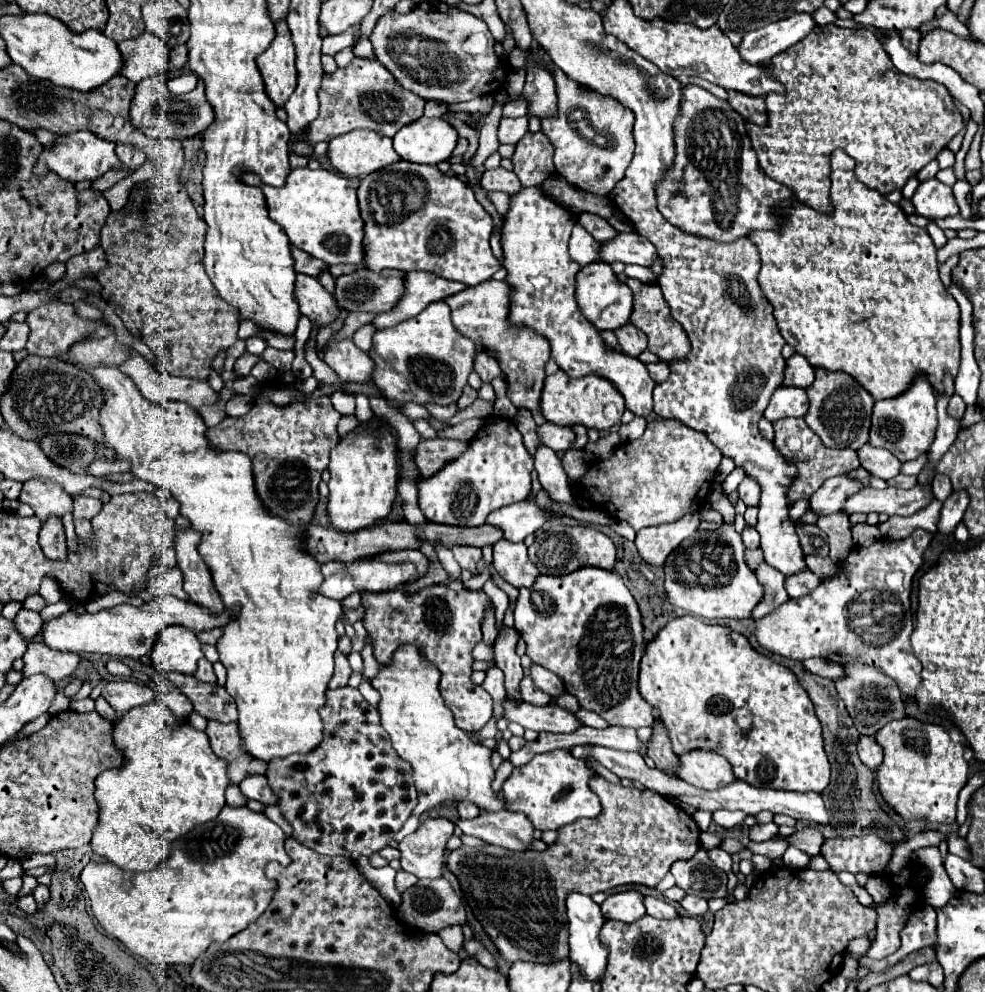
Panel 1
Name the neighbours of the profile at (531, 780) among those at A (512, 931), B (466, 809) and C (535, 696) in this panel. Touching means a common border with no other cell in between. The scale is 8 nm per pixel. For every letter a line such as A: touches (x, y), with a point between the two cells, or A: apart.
A: touches (586, 817)
B: apart
C: apart

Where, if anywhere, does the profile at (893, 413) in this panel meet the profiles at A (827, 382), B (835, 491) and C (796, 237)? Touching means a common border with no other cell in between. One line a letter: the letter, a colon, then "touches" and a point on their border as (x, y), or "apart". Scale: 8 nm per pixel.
A: touches (871, 421)
B: apart
C: touches (910, 387)

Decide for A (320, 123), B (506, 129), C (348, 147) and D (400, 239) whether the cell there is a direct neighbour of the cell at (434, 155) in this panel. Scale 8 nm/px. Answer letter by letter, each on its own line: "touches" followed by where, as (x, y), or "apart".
A: touches (406, 125)
B: apart
C: touches (395, 150)
D: touches (418, 163)

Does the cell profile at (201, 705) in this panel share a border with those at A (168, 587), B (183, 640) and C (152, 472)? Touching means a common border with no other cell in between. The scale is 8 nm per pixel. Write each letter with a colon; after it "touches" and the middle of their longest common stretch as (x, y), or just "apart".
A: apart
B: touches (179, 673)
C: touches (234, 702)

